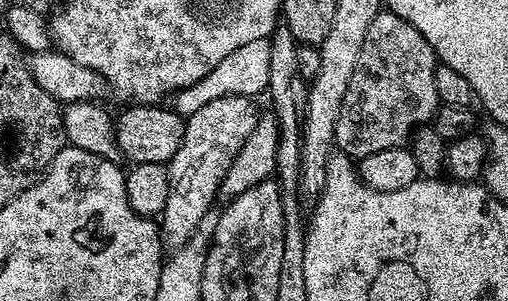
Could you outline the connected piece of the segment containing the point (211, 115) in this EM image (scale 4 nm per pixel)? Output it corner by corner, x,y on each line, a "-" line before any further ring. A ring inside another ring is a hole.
237,95
218,97
205,103
205,107
197,107
197,111
193,111
186,118
187,126
183,142
169,162
171,186
169,187
167,205
161,214
161,233
168,246
178,247
188,244
192,240
191,232
202,223
207,208
214,200
216,201
219,184
225,179
225,171
229,171
229,163
233,163
237,151
241,151
245,139
249,139
249,135
259,122
261,113
260,110
255,110
254,103
255,101
250,97
238,97

